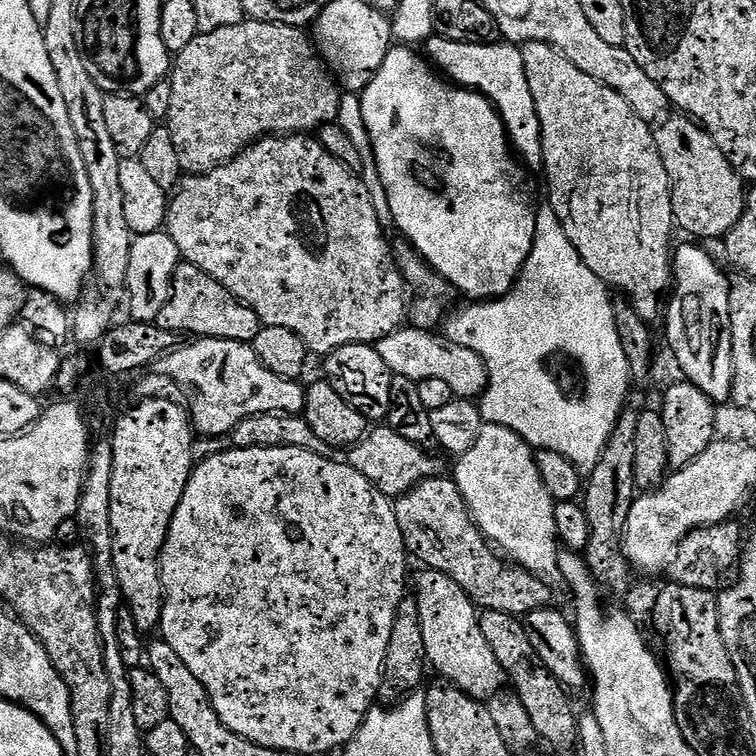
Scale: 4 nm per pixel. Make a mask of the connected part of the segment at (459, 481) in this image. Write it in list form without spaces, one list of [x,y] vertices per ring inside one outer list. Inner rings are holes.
[[[485,424],[482,434],[478,434],[478,442],[474,442],[474,446],[470,446],[470,450],[466,450],[466,454],[459,457],[455,464],[456,485],[484,539],[506,554],[511,563],[525,568],[545,582],[555,581],[560,575],[562,545],[556,535],[554,501],[546,482],[542,480],[534,450],[529,444],[512,428]]]

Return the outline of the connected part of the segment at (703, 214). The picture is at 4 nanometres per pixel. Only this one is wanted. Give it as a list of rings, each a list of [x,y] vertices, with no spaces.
[[[683,114],[672,115],[659,125],[660,129],[655,129],[654,135],[662,166],[666,166],[666,174],[670,178],[675,227],[679,231],[681,228],[682,231],[689,232],[692,235],[689,237],[700,242],[719,241],[730,230],[734,230],[744,214],[745,181],[741,180],[734,166],[730,166],[726,154],[718,150],[718,142],[710,138],[707,130]]]

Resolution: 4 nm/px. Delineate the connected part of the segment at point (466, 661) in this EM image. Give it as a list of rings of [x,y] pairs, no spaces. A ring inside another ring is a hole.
[[[424,570],[421,573],[416,580],[414,599],[418,606],[418,618],[422,622],[422,642],[426,645],[431,671],[433,668],[440,675],[437,677],[443,678],[452,687],[462,690],[470,698],[485,702],[491,700],[505,687],[506,677],[498,658],[494,658],[494,650],[490,650],[490,642],[486,642],[486,637],[480,629],[480,612],[466,594],[466,590],[462,590],[462,586],[454,582],[454,578],[431,570]]]

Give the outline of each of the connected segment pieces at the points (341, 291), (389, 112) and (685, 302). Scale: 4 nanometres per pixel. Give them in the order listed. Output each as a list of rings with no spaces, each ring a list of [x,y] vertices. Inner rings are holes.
[[[277,134],[277,135],[275,135],[275,136],[265,136],[265,137],[264,137],[264,139],[263,139],[263,140],[257,140],[257,141],[256,141],[256,143],[254,143],[254,144],[251,144],[251,146],[250,146],[250,147],[248,147],[248,149],[246,149],[246,150],[245,150],[245,151],[244,151],[244,152],[243,152],[243,154],[242,154],[242,155],[240,155],[240,156],[235,156],[235,158],[233,158],[233,160],[232,160],[232,161],[230,161],[230,163],[228,163],[228,164],[223,164],[223,165],[222,165],[222,166],[218,166],[218,167],[217,167],[217,168],[215,168],[215,169],[214,169],[214,170],[210,170],[210,171],[209,171],[209,172],[207,172],[207,173],[206,173],[206,174],[202,174],[202,175],[201,175],[201,176],[189,176],[189,175],[185,175],[185,176],[184,176],[184,177],[183,177],[183,179],[181,179],[181,181],[180,181],[180,187],[179,187],[179,188],[177,188],[177,189],[175,189],[175,192],[174,192],[174,195],[173,195],[173,196],[172,196],[172,197],[171,197],[171,200],[170,200],[170,203],[169,203],[169,205],[168,205],[168,219],[167,219],[167,221],[166,221],[166,231],[167,231],[167,234],[168,234],[168,236],[169,236],[169,237],[170,237],[170,238],[174,238],[174,242],[175,242],[175,243],[176,243],[176,245],[177,245],[177,246],[178,246],[178,250],[179,250],[179,251],[180,251],[180,255],[181,255],[181,257],[183,257],[183,259],[184,259],[184,260],[185,260],[185,261],[187,261],[187,263],[189,263],[189,264],[193,264],[193,265],[194,265],[194,266],[198,266],[198,270],[202,270],[202,271],[203,271],[203,272],[205,272],[205,273],[206,273],[206,274],[210,274],[210,278],[214,278],[214,279],[215,279],[215,280],[216,280],[216,281],[217,281],[217,282],[218,282],[218,283],[220,283],[220,284],[221,284],[221,285],[222,285],[222,286],[226,286],[226,290],[230,290],[230,294],[234,294],[234,298],[238,298],[238,299],[239,299],[239,300],[240,300],[240,301],[241,301],[241,302],[243,302],[243,303],[244,303],[244,304],[249,304],[249,305],[250,305],[250,307],[251,307],[251,308],[252,308],[252,309],[253,309],[253,310],[254,310],[254,314],[258,314],[258,315],[259,315],[259,316],[260,316],[260,322],[261,322],[261,325],[263,325],[263,327],[265,327],[265,328],[269,328],[269,327],[270,327],[270,326],[282,326],[282,327],[283,327],[283,329],[285,329],[285,330],[294,330],[294,334],[298,334],[298,338],[302,338],[302,339],[303,339],[303,340],[304,340],[304,341],[305,341],[305,342],[306,342],[306,346],[307,346],[307,347],[308,347],[308,350],[309,350],[309,353],[312,353],[312,354],[315,354],[315,355],[316,355],[316,352],[317,352],[317,354],[318,354],[318,355],[320,355],[320,358],[327,358],[327,356],[329,356],[329,355],[330,355],[330,353],[332,353],[332,352],[333,352],[333,351],[334,351],[334,350],[338,350],[338,349],[339,349],[339,348],[341,348],[341,347],[342,347],[342,346],[350,346],[350,345],[351,345],[351,344],[371,344],[371,345],[373,345],[373,346],[375,346],[375,345],[377,345],[377,344],[379,344],[379,342],[380,342],[380,340],[381,340],[381,339],[382,339],[382,338],[386,338],[386,337],[387,337],[387,336],[388,336],[388,335],[389,335],[389,334],[390,334],[390,333],[392,333],[392,332],[394,332],[394,331],[396,331],[396,329],[397,329],[397,328],[399,328],[399,327],[401,327],[401,325],[403,325],[403,324],[404,324],[404,323],[405,323],[405,320],[406,320],[406,300],[405,300],[405,304],[404,304],[404,292],[405,292],[405,293],[406,293],[406,285],[405,285],[405,283],[404,283],[404,275],[402,275],[402,273],[401,273],[401,272],[400,272],[400,270],[399,270],[399,268],[397,268],[397,267],[396,267],[396,265],[395,265],[395,263],[394,263],[394,256],[393,256],[393,253],[392,253],[392,252],[391,252],[391,251],[390,251],[390,244],[389,244],[389,248],[388,248],[388,240],[387,240],[387,238],[386,238],[386,237],[384,237],[384,236],[387,236],[387,235],[386,235],[386,230],[385,230],[385,228],[383,228],[383,226],[381,226],[381,224],[380,224],[380,223],[379,223],[379,222],[378,222],[378,214],[374,214],[374,202],[370,202],[370,194],[369,194],[369,193],[368,193],[368,191],[367,191],[367,190],[366,190],[366,186],[365,186],[365,185],[364,185],[364,181],[363,181],[363,179],[361,179],[361,177],[360,177],[360,176],[359,176],[359,175],[357,175],[357,173],[355,173],[355,172],[351,172],[351,171],[350,171],[350,170],[349,170],[349,169],[348,169],[348,168],[347,168],[347,167],[346,167],[346,166],[342,166],[342,162],[338,162],[338,158],[330,158],[330,154],[326,154],[326,150],[325,150],[325,149],[324,149],[324,147],[323,147],[323,146],[322,146],[322,145],[320,145],[320,142],[319,142],[319,139],[316,139],[316,138],[313,138],[313,137],[312,137],[312,136],[311,136],[311,135],[308,135],[308,134]]]
[[[394,46],[386,54],[386,62],[382,62],[382,70],[374,74],[374,78],[365,86],[360,96],[362,114],[366,118],[366,130],[370,130],[370,138],[374,142],[374,154],[378,158],[378,174],[382,174],[382,186],[386,186],[386,198],[390,202],[392,222],[397,229],[400,227],[400,232],[404,235],[401,237],[411,244],[420,253],[421,258],[459,295],[461,292],[462,295],[469,296],[472,299],[469,301],[472,302],[491,302],[505,296],[512,289],[536,241],[536,208],[533,207],[532,200],[528,197],[528,188],[524,185],[525,169],[514,155],[508,132],[491,100],[473,89],[461,88],[449,82],[421,53],[420,57],[416,52],[419,51],[408,46]]]
[[[688,242],[674,252],[674,291],[672,305],[667,305],[668,344],[676,355],[676,364],[684,371],[683,379],[698,386],[713,402],[731,401],[734,362],[730,326],[729,277],[724,277],[707,247]]]

